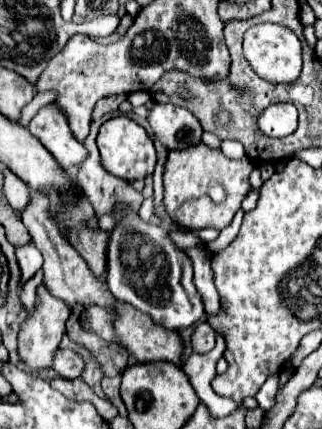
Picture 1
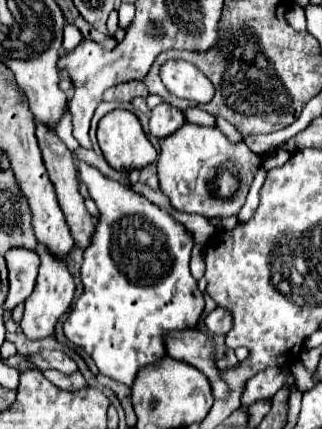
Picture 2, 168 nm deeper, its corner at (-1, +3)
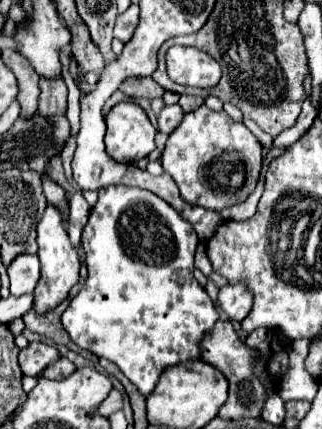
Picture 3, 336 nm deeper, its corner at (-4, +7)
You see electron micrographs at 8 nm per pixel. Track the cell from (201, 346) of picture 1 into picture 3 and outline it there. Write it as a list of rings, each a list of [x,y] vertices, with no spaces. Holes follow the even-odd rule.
[[[241,284],[223,286],[217,296],[217,306],[221,308],[221,312],[227,314],[227,318],[231,322],[235,322],[235,320],[241,322],[249,314],[251,302],[253,300],[251,300],[249,292],[245,292],[245,288],[241,288]]]

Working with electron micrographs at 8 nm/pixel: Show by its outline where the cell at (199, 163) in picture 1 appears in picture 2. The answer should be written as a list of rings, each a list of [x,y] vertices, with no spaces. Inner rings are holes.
[[[186,122],[178,132],[174,132],[174,136],[162,140],[162,150],[160,150],[160,156],[158,156],[156,164],[158,164],[160,188],[162,188],[162,192],[166,192],[166,196],[170,198],[170,202],[176,210],[202,214],[206,218],[216,218],[216,216],[226,218],[226,216],[236,216],[240,212],[242,204],[246,202],[246,196],[248,196],[250,184],[254,180],[254,174],[262,164],[262,158],[258,154],[254,154],[244,142],[230,142],[216,126],[208,128],[208,126]],[[216,156],[226,158],[226,162],[230,166],[234,166],[238,182],[240,182],[234,196],[230,196],[226,200],[218,200],[218,196],[212,196],[212,194],[198,194],[196,192],[198,170],[202,168],[202,164],[206,160],[216,158]]]

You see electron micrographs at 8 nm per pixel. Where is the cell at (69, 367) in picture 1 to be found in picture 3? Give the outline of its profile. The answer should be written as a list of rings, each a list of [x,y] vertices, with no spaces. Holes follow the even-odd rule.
[[[31,342],[27,348],[19,352],[19,366],[25,376],[39,376],[57,358],[61,358],[61,354],[55,346],[43,342]]]

